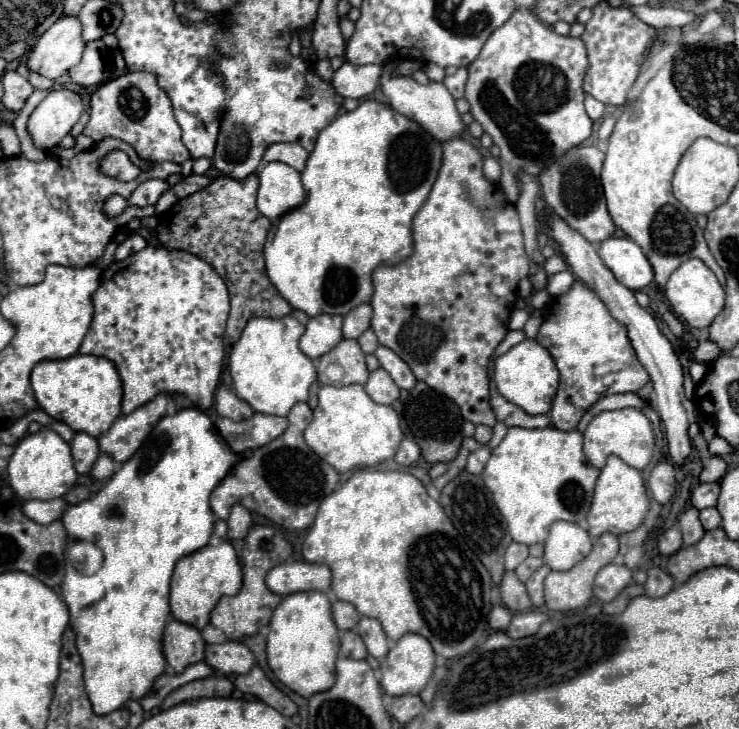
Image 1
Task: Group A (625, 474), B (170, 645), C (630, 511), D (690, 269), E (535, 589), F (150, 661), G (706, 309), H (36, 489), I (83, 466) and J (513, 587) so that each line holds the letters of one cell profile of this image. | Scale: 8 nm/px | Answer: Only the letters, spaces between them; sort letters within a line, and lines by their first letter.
A C
B
D G
E
F
H
I
J

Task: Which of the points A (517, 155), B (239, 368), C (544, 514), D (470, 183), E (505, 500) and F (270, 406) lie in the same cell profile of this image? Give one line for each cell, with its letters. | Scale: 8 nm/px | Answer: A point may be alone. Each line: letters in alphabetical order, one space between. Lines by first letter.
A
B F
C E
D

